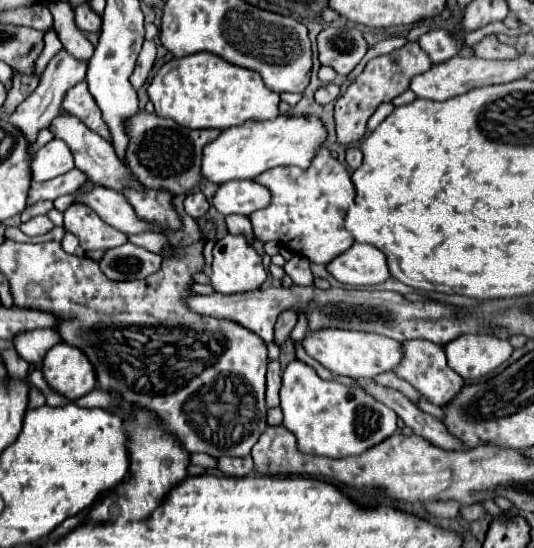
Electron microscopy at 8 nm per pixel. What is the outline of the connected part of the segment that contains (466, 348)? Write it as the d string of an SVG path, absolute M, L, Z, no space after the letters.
M462 334L444 346L448 366L464 380L478 380L488 376L494 368L506 362L512 346L490 334Z

